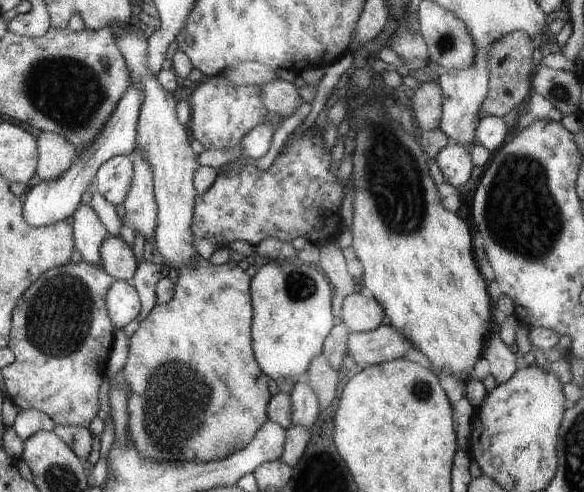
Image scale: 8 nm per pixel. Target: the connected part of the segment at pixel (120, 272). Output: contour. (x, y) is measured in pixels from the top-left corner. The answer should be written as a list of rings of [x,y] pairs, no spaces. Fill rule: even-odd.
[[[110,235],[100,245],[101,265],[115,280],[127,280],[134,276],[138,262],[131,247],[118,235]]]

